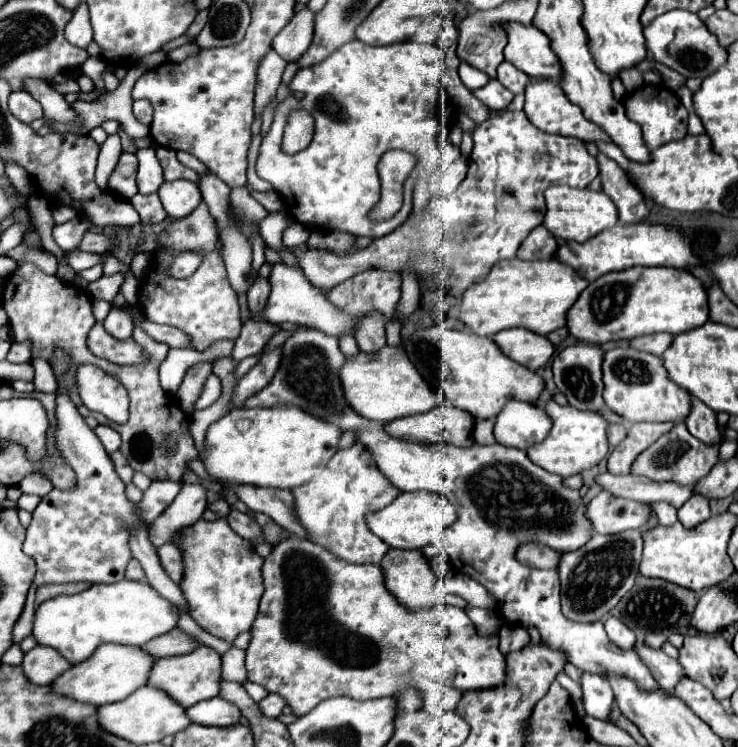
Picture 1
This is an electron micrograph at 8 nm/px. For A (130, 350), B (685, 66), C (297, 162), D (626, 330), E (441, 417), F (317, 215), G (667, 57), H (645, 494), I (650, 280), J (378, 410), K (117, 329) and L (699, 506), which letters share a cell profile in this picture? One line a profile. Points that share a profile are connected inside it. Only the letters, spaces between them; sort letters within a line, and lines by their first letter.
A
B G
C F
D I
E
H
J
K
L

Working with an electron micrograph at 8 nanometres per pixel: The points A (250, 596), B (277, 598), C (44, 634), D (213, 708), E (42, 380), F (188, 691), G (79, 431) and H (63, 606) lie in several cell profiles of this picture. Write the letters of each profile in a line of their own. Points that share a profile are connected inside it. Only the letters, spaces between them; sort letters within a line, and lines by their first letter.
A
B
C H
D
E
F
G

